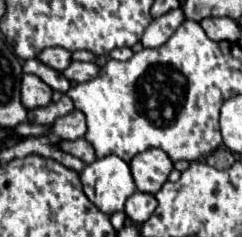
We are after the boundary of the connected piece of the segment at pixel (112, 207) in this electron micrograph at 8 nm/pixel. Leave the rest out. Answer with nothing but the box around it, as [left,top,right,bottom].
[81,155,135,215]

